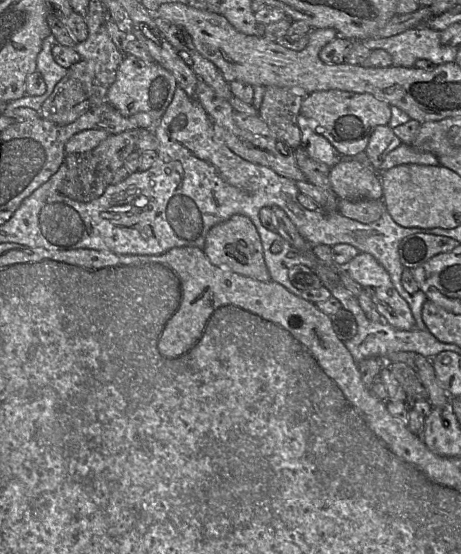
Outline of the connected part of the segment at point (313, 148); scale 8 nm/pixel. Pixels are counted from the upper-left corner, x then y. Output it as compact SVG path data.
M298 116L298 124L302 133L302 144L310 158L334 167L342 160L339 151L320 133L316 131L314 123L303 116Z

